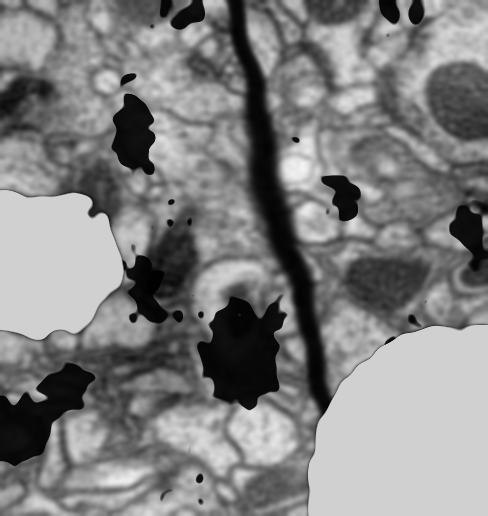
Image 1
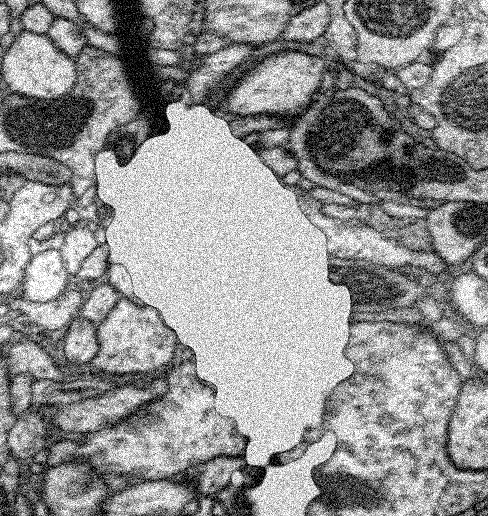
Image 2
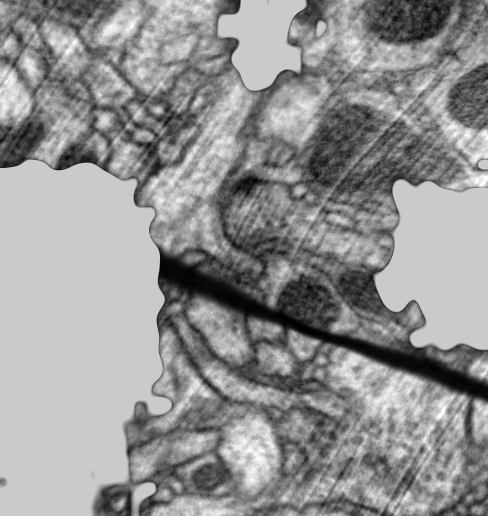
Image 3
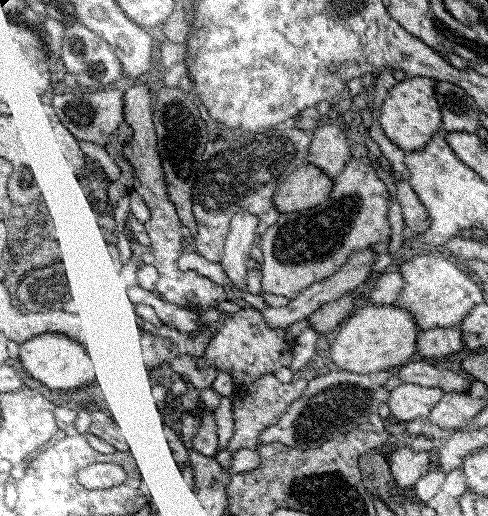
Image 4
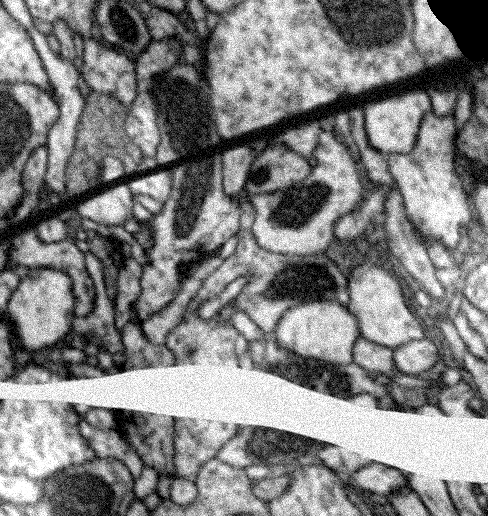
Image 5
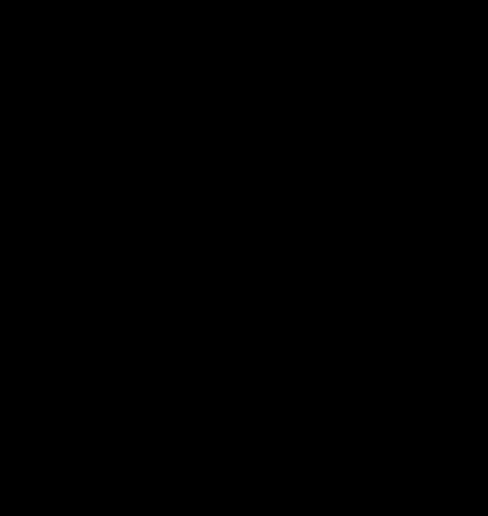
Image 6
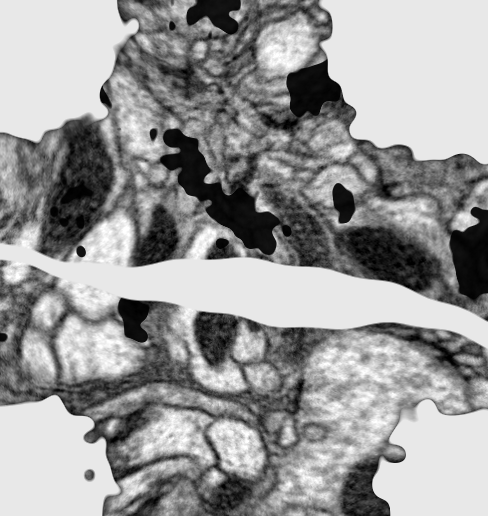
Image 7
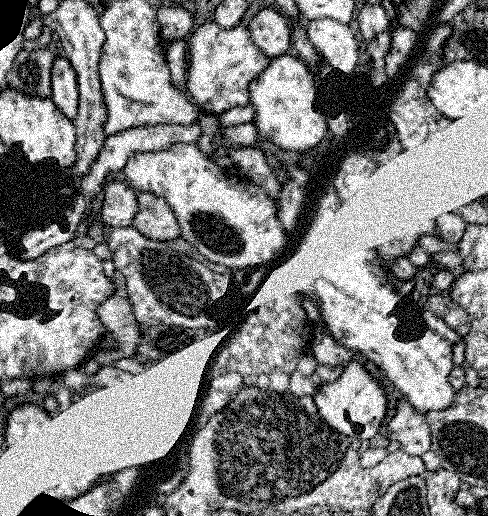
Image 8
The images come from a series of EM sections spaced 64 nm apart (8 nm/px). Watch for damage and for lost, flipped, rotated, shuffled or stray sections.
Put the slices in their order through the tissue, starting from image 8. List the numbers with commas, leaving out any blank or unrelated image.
8, 3, 2, 4, 7, 5, 1

